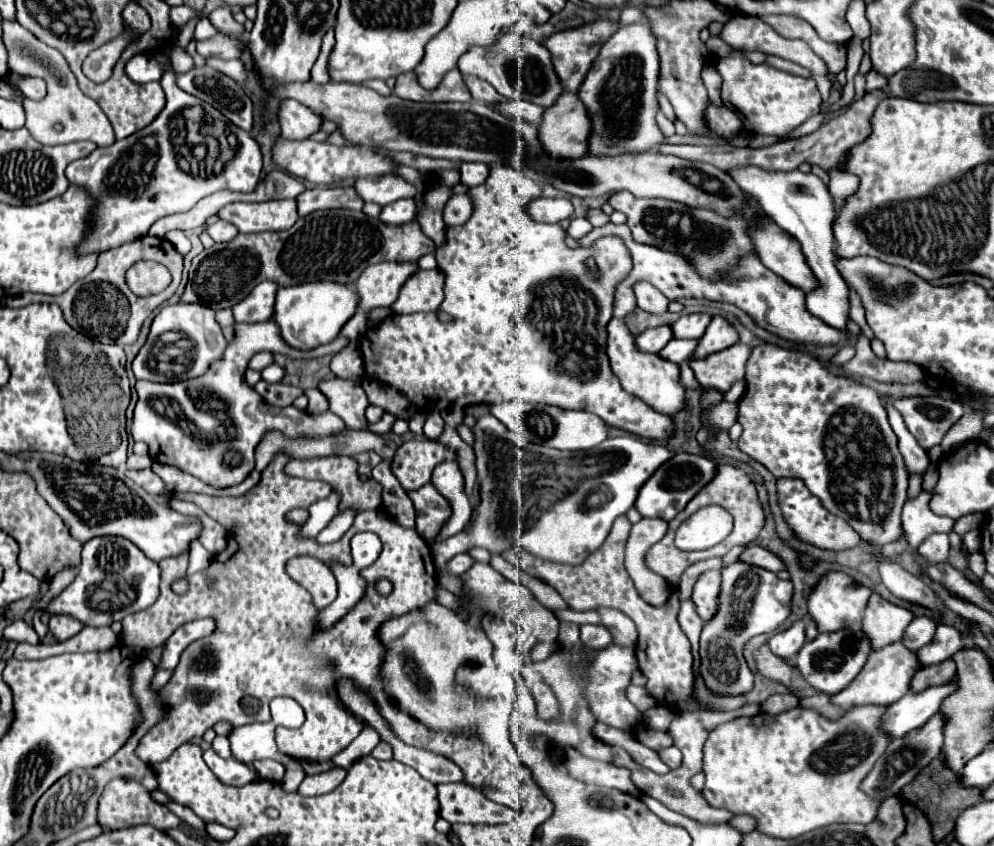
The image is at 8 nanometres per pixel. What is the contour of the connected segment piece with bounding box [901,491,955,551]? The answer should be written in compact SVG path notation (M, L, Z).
M921 491L917 499L907 501L903 507L903 531L907 537L907 543L913 551L919 549L919 545L933 533L949 533L953 527L953 519L939 517L929 511L929 499L931 495Z

